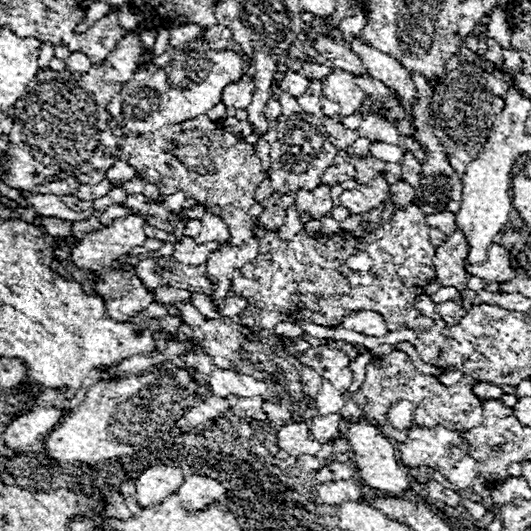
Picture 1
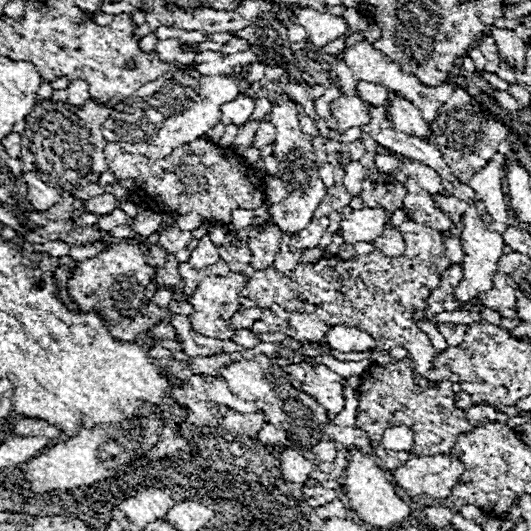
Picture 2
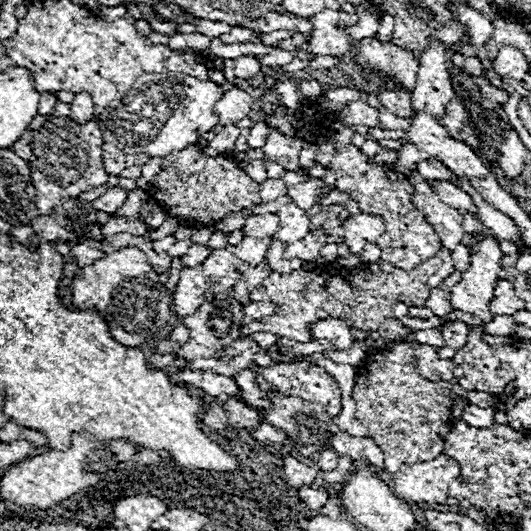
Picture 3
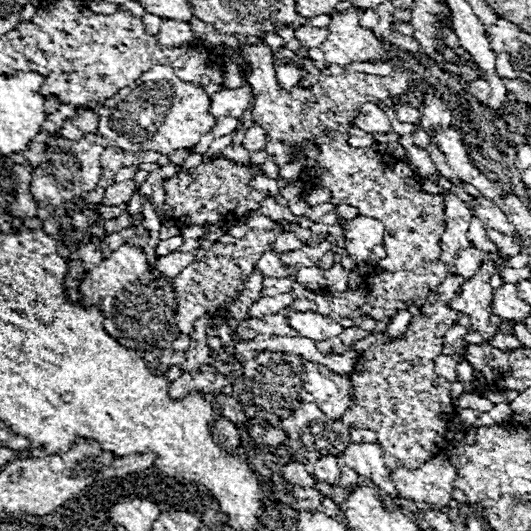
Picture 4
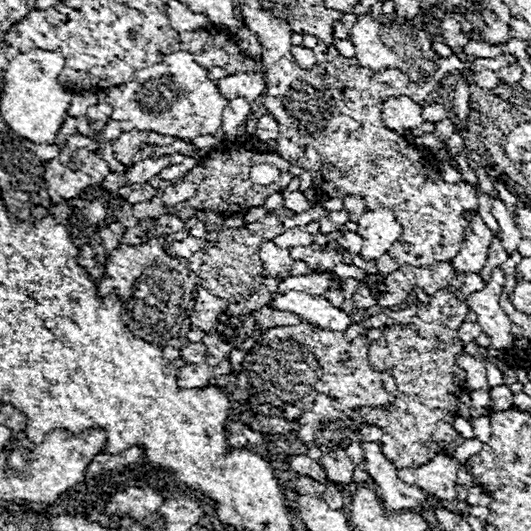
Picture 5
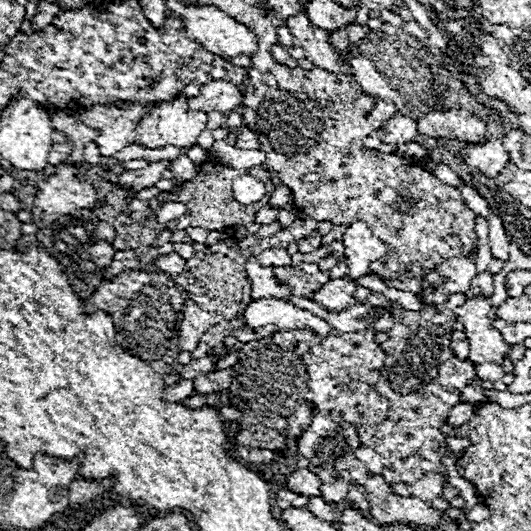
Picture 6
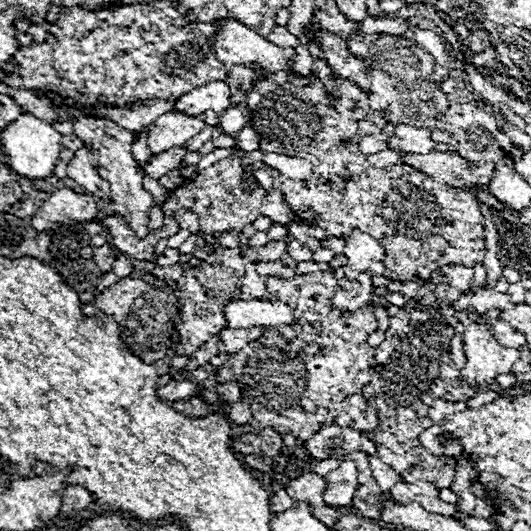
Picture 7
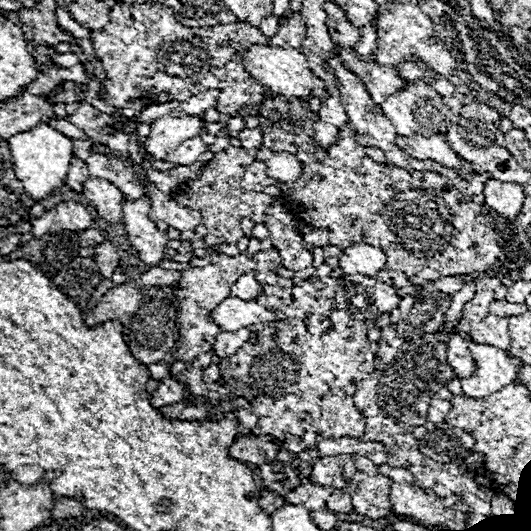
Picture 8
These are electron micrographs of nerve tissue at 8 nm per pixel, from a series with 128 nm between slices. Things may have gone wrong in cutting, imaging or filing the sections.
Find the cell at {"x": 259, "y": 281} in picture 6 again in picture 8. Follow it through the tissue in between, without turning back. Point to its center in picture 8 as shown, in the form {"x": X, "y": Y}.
{"x": 247, "y": 287}

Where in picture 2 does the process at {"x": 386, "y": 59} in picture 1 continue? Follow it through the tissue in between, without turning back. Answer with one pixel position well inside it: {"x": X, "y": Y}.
{"x": 406, "y": 116}

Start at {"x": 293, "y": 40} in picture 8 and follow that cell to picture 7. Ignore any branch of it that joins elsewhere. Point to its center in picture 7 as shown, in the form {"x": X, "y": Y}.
{"x": 303, "y": 4}

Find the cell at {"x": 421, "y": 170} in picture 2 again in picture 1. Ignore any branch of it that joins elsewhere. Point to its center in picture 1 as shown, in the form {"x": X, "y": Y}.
{"x": 370, "y": 127}

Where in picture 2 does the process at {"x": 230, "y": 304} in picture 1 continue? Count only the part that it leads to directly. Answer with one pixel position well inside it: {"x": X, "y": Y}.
{"x": 244, "y": 319}

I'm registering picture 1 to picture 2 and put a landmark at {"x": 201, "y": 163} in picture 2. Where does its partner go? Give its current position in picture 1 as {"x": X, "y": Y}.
{"x": 203, "y": 144}

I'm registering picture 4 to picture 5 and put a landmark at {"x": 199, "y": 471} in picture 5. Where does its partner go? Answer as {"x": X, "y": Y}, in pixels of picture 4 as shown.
{"x": 191, "y": 486}

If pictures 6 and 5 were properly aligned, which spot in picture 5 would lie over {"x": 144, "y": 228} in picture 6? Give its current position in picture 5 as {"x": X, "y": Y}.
{"x": 158, "y": 212}

